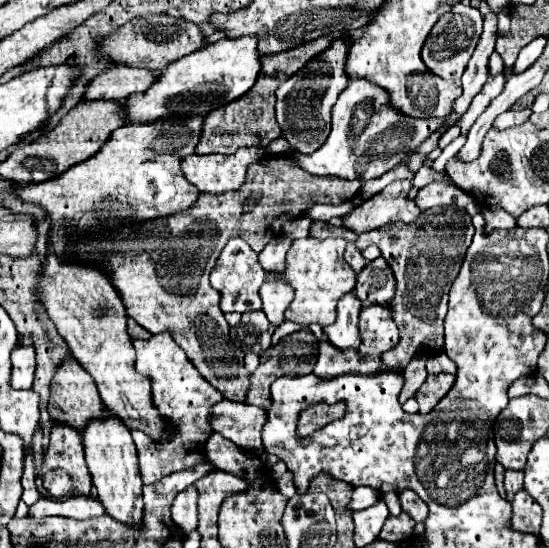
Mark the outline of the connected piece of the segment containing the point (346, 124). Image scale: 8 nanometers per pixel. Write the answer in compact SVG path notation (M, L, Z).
M354 79L340 93L336 105L332 107L332 131L326 143L310 155L288 149L284 157L296 161L300 169L312 175L370 181L382 177L386 171L406 161L406 157L442 123L444 119L414 119L396 113L396 109L388 105L388 95L384 89L372 85L366 79Z

